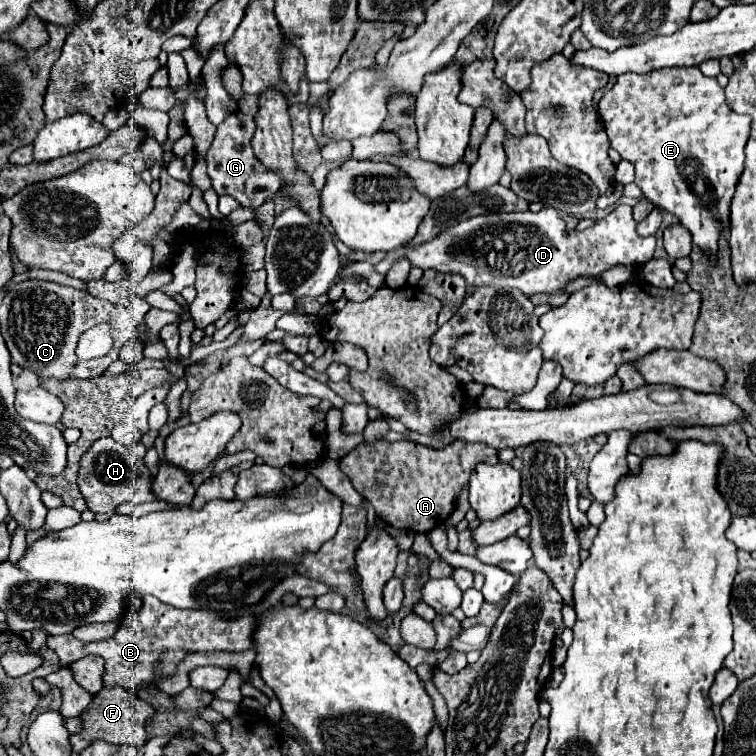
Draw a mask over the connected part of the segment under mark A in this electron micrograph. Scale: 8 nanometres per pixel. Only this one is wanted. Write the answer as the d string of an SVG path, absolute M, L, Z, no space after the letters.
M382 440L382 442L360 444L356 450L352 450L340 460L340 466L342 472L350 478L352 486L374 506L376 516L380 516L386 524L394 528L406 528L412 532L430 532L432 528L444 524L448 516L454 512L460 488L468 484L470 472L480 462L496 464L498 450L492 446L480 446L478 442L458 442L458 440L444 450L432 450L408 440L398 440L398 442Z

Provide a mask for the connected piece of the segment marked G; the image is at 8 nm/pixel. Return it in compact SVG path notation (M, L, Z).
M242 112L230 114L216 130L214 142L206 154L206 164L208 164L208 176L212 180L212 188L216 190L218 196L228 194L238 200L240 206L250 206L258 208L266 200L270 200L282 186L284 178L276 174L274 170L268 170L256 156L250 146L250 140L254 136L254 118Z

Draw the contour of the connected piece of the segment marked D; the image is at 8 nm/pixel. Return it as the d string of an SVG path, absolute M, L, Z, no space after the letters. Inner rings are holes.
M616 206L610 210L604 218L596 220L596 224L588 230L582 232L570 232L568 236L564 234L562 228L562 218L556 210L552 208L542 208L540 212L510 212L510 214L482 214L476 218L468 218L464 222L458 222L456 226L450 226L436 238L414 244L408 248L398 248L394 252L388 252L386 258L378 264L374 264L374 270L378 274L386 274L392 264L398 258L408 258L412 266L422 268L422 270L438 270L442 274L460 274L468 282L468 286L496 286L496 288L518 288L526 296L544 292L544 294L562 294L564 284L570 280L584 276L584 274L600 274L616 264L626 264L626 266L640 266L648 260L652 260L656 248L656 236L640 236L636 232L636 220L632 218L630 206Z

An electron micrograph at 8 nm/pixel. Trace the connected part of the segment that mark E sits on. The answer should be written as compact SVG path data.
M688 66L688 70L682 68L664 68L664 70L652 70L648 74L624 74L624 76L618 76L616 84L606 90L598 102L598 112L604 120L604 128L606 128L606 134L610 138L610 146L614 150L620 152L620 156L628 162L634 164L636 168L636 184L642 188L644 196L654 202L658 208L664 208L668 212L672 212L680 224L690 230L692 234L692 240L694 244L698 244L700 248L704 248L714 264L714 256L716 256L716 248L718 248L718 238L720 236L728 236L728 222L722 220L722 216L728 216L728 206L730 206L730 200L732 200L732 194L734 194L734 188L736 188L736 182L742 174L742 168L744 168L744 146L746 146L746 140L748 140L748 130L750 130L750 118L748 116L742 116L742 114L736 114L728 104L726 104L726 94L724 94L724 88L716 82L716 78L706 78L698 66Z

